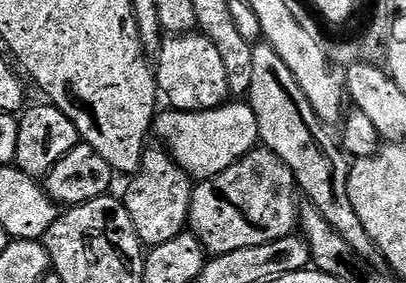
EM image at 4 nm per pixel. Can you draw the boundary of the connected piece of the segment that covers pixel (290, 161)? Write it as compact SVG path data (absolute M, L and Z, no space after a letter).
M258 42L253 45L251 54L251 86L247 93L247 103L253 109L259 122L260 143L270 148L297 179L298 189L310 205L316 208L340 236L355 250L355 254L367 263L377 266L382 263L381 252L371 242L371 234L363 227L355 206L351 206L351 194L347 194L350 161L340 143L332 136L330 125L321 121L319 114L307 102L303 86L295 82L287 62L269 44Z

